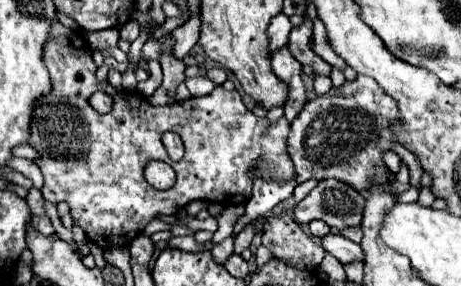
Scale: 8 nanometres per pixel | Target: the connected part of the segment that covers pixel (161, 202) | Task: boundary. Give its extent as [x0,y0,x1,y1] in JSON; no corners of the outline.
[30,21,294,249]

